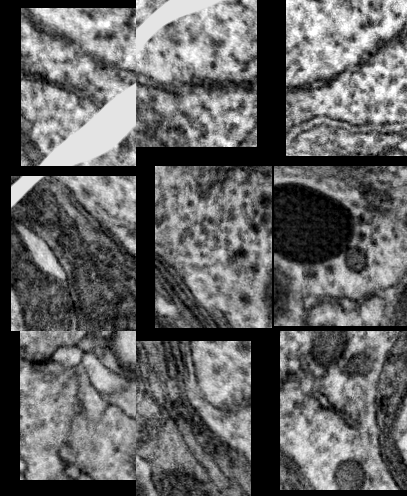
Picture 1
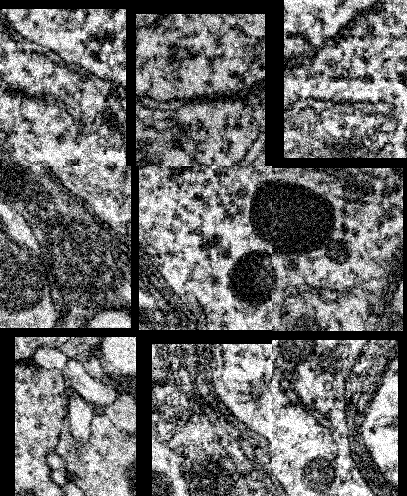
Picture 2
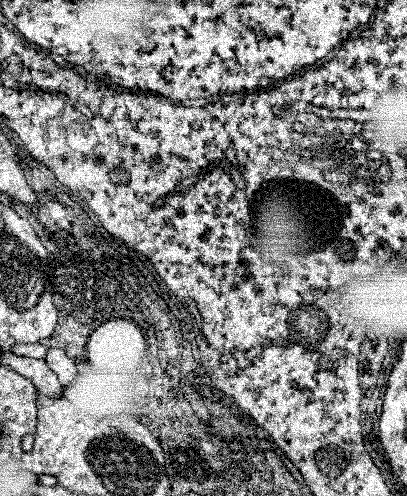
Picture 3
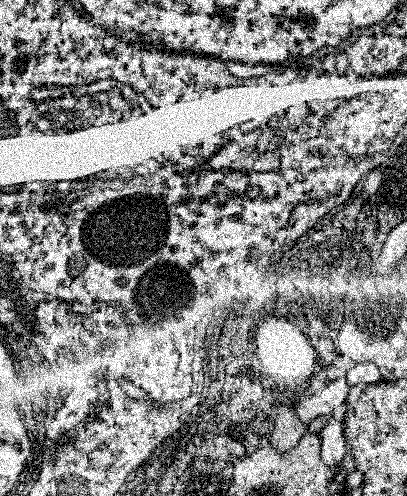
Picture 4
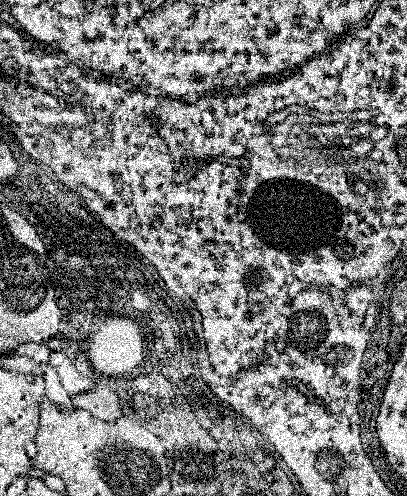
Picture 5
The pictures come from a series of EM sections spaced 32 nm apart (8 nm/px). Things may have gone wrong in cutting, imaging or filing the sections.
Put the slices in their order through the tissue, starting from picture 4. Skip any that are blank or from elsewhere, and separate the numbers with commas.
4, 2, 1, 5, 3

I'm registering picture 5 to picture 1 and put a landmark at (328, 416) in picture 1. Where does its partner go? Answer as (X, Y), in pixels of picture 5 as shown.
(306, 403)

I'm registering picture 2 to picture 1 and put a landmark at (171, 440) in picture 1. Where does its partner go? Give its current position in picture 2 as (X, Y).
(199, 430)

